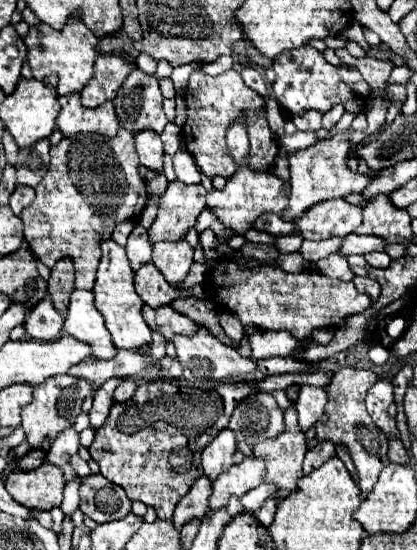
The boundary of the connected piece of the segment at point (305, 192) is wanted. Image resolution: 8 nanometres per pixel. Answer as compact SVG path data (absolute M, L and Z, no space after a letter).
M345 130L341 134L335 134L331 140L319 140L307 150L299 150L295 154L289 154L289 164L291 164L291 194L289 194L289 204L283 210L281 218L287 222L297 220L303 212L313 208L319 202L333 200L333 198L343 198L349 192L361 192L371 180L371 176L363 176L359 172L351 172L347 166L347 152L349 152L349 136L351 130Z

